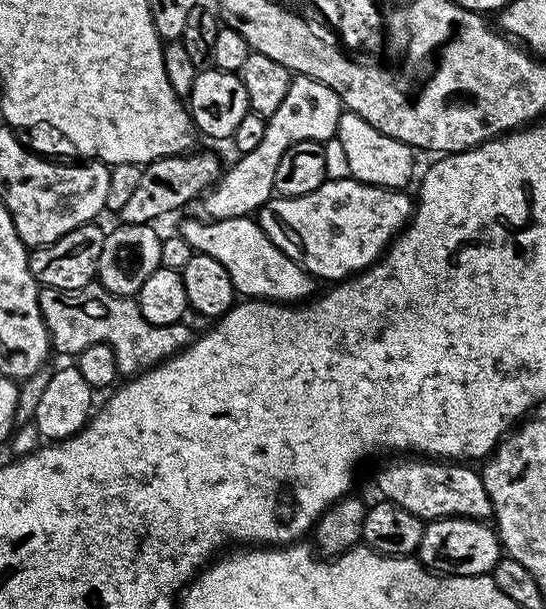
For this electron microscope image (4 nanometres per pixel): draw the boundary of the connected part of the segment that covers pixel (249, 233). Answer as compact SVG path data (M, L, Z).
M251 216L224 220L194 219L185 221L177 228L178 235L189 242L192 253L217 258L217 262L229 270L229 278L240 297L272 302L303 302L312 295L311 273L273 246L265 230L261 230L258 219Z

